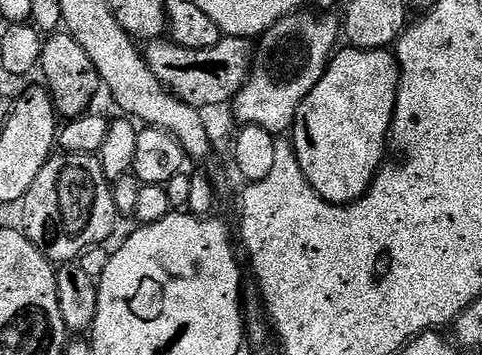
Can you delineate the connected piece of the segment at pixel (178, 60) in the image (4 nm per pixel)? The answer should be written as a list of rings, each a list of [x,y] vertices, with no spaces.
[[[227,36],[221,37],[218,44],[201,50],[178,46],[171,40],[152,40],[143,47],[142,53],[154,76],[158,76],[160,83],[171,93],[188,106],[205,108],[231,103],[244,87],[254,61],[253,47],[251,50],[248,46],[251,46],[249,39]]]

